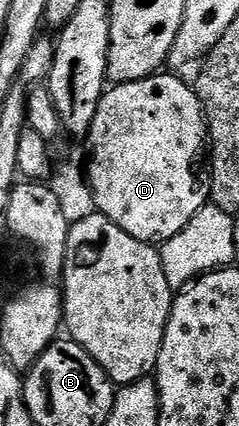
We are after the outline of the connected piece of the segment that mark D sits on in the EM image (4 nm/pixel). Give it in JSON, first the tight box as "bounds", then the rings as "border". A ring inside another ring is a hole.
{"bounds":[86,72,210,244],"border":[[[157,72],[149,78],[121,82],[105,89],[94,116],[94,124],[86,135],[86,179],[92,190],[95,209],[118,224],[122,232],[134,236],[134,240],[149,244],[163,244],[178,236],[178,232],[182,232],[182,228],[194,220],[194,212],[210,202],[210,190],[205,179],[203,182],[196,175],[196,157],[200,149],[206,146],[204,105],[189,83],[187,86],[182,79],[164,73]]]}

